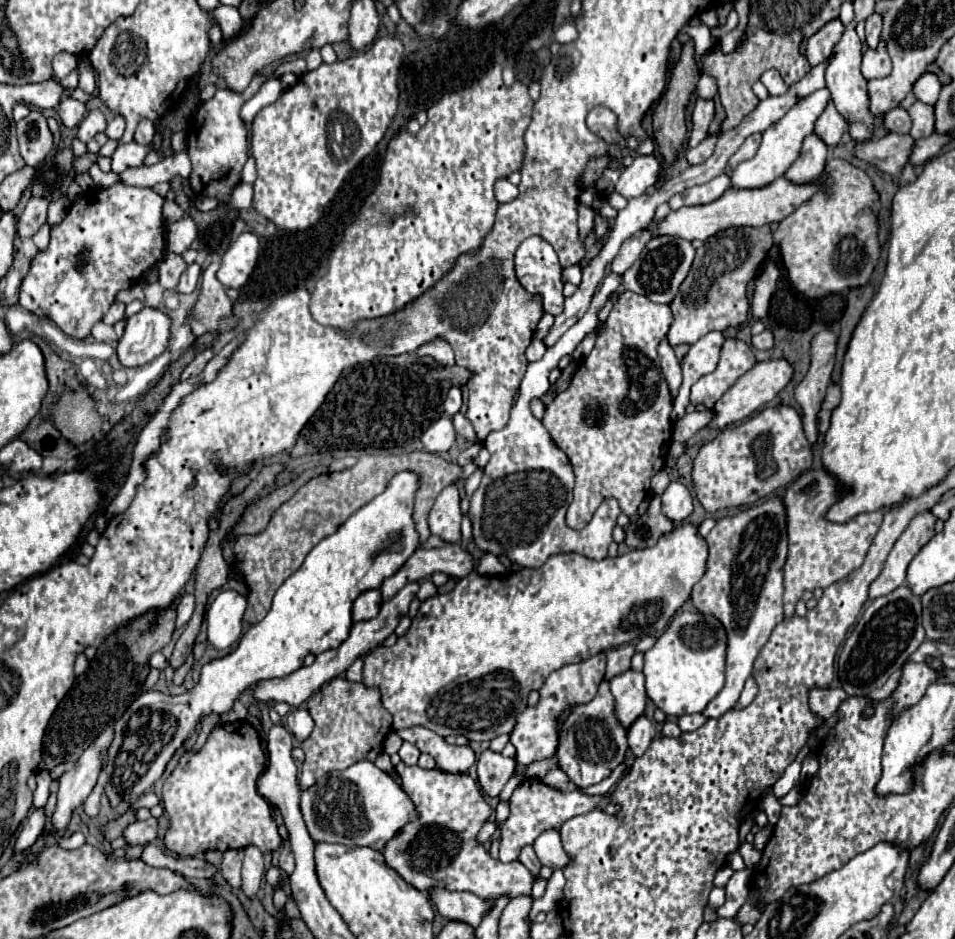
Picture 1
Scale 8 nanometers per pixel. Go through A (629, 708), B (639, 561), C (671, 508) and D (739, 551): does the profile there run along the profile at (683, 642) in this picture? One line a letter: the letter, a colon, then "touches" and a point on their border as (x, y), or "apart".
A: touches (644, 686)
B: touches (671, 620)
C: apart
D: touches (725, 652)

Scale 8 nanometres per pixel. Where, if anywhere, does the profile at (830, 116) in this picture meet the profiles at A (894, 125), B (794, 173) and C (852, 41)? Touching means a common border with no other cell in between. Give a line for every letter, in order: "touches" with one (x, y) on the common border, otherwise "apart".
A: apart
B: touches (821, 138)
C: touches (841, 114)

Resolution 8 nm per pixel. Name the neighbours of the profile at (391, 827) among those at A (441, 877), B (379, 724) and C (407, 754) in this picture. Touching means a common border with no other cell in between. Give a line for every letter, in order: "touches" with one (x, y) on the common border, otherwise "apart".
A: touches (408, 821)
B: touches (337, 770)
C: apart

